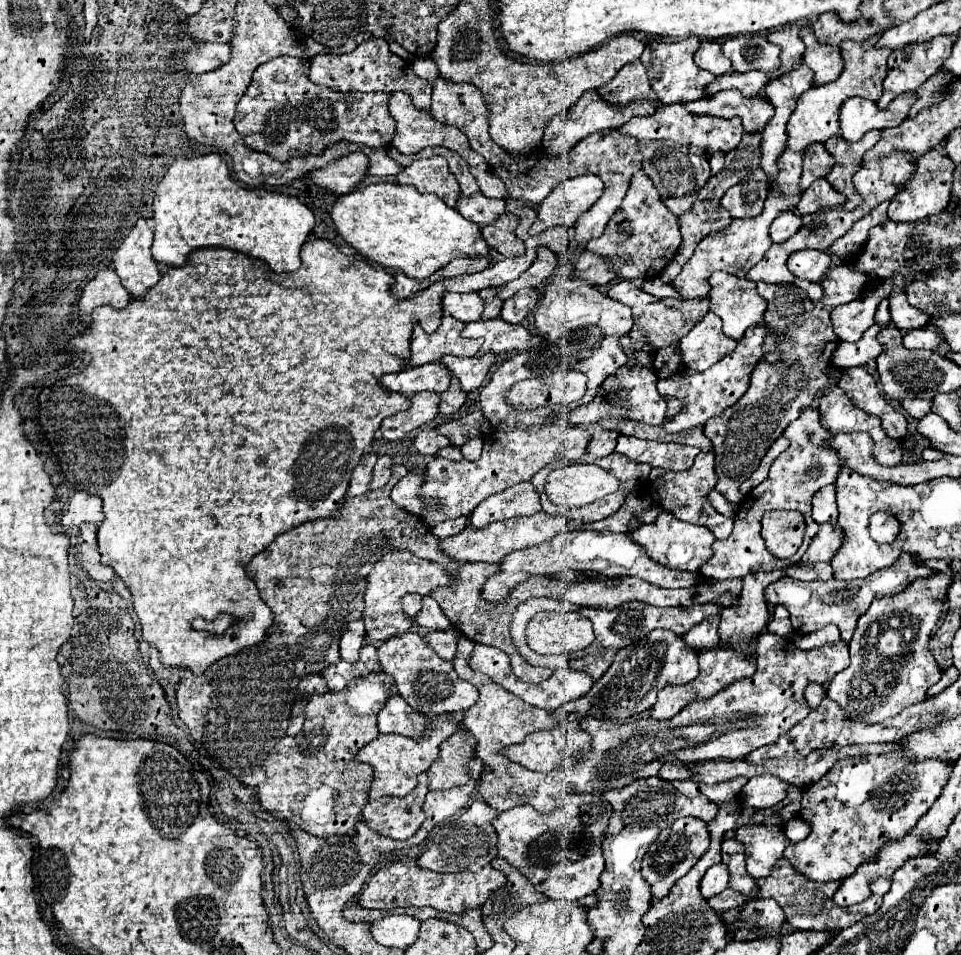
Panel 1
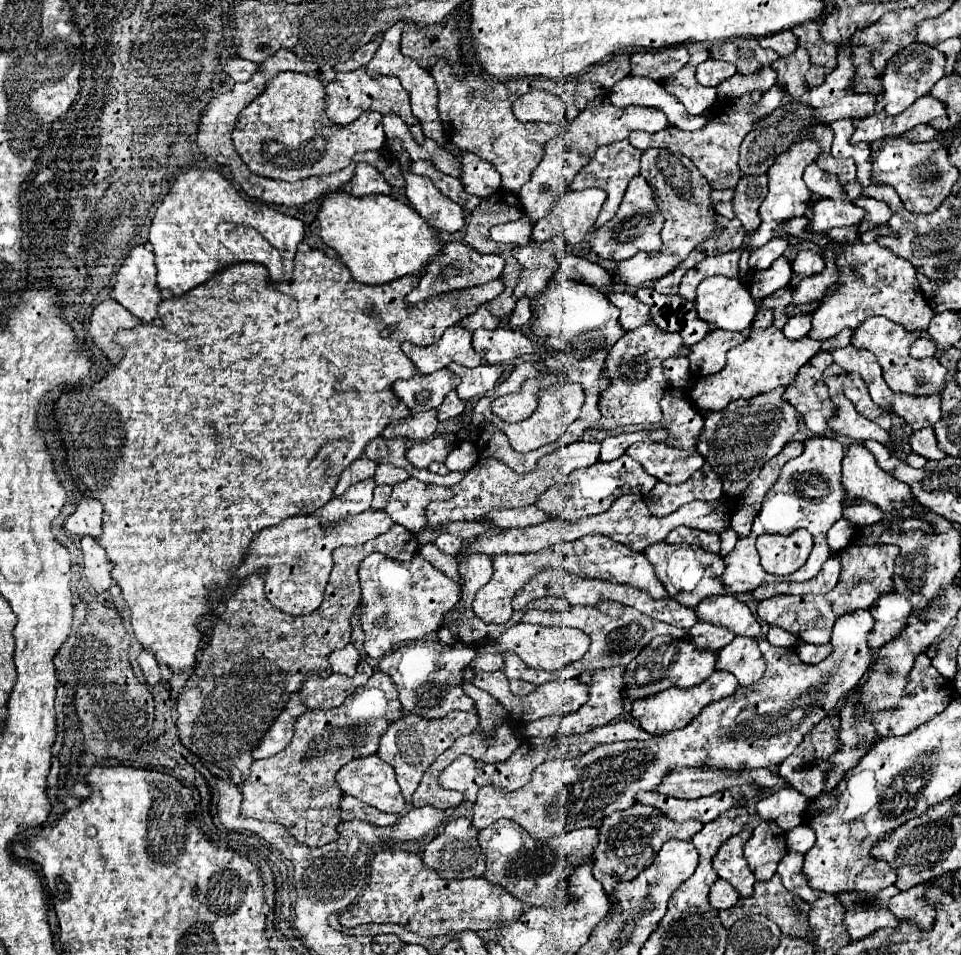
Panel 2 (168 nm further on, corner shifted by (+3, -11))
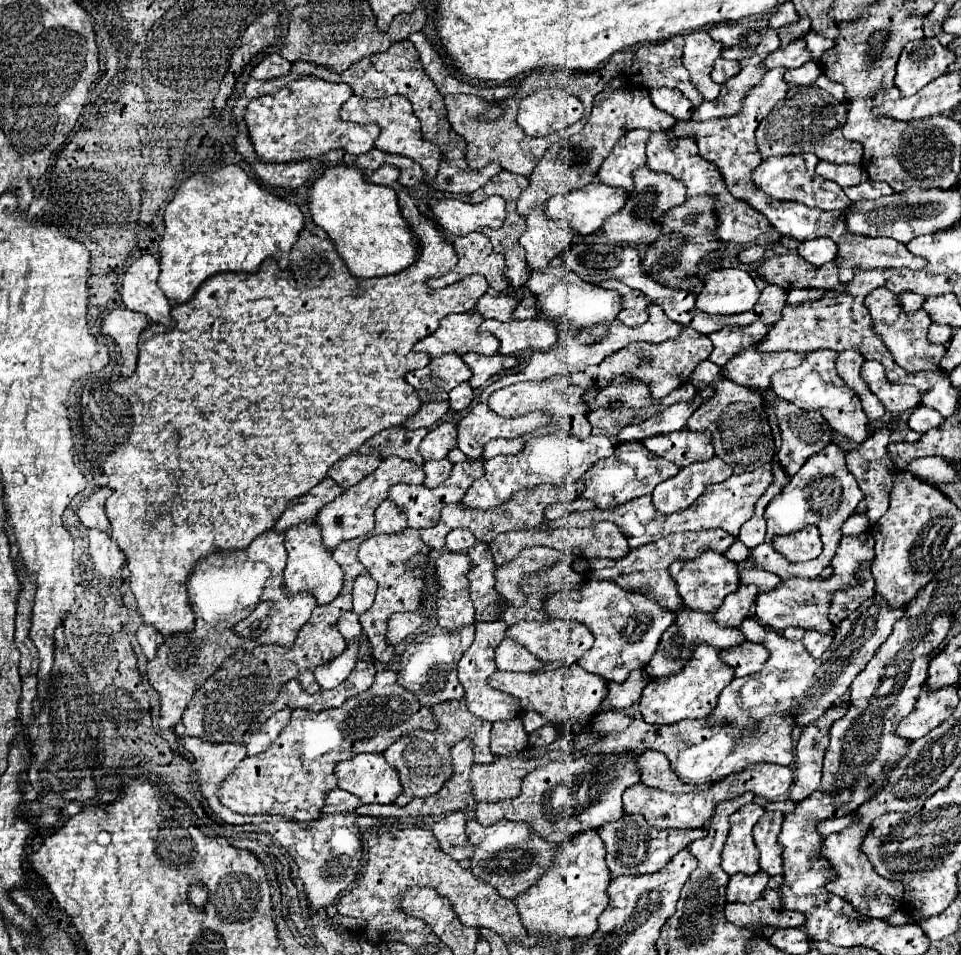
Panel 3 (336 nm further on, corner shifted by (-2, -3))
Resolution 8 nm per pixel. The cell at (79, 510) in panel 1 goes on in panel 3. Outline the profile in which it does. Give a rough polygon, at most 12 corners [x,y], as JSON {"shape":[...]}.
{"shape":[[104,486],[82,502],[78,518],[86,528],[104,530],[110,522],[104,502],[112,490]]}

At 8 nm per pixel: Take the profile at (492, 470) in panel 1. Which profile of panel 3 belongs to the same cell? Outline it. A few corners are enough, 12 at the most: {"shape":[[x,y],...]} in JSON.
{"shape":[[544,434],[494,456],[464,506],[488,510],[516,490],[572,484],[616,446],[606,436]]}

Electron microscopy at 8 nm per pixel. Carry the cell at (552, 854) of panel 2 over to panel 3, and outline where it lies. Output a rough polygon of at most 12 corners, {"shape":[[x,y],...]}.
{"shape":[[468,820],[472,874],[502,898],[538,882],[556,846],[522,822]]}

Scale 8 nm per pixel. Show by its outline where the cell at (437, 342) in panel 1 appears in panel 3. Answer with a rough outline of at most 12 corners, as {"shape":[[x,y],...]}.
{"shape":[[478,312],[448,314],[414,344],[432,358],[446,352],[496,354],[498,338],[480,332]]}

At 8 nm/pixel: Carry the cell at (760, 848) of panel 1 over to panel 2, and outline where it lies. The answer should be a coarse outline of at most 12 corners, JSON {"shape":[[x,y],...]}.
{"shape":[[761,822],[743,852],[755,878],[775,874],[787,852],[785,832]]}

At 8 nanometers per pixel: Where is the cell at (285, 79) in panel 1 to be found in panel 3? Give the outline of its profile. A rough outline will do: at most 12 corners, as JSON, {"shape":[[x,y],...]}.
{"shape":[[302,78],[246,108],[266,162],[366,154],[380,128],[340,118],[348,84]]}

